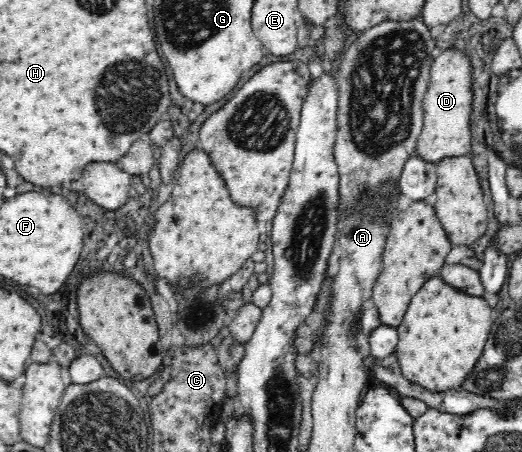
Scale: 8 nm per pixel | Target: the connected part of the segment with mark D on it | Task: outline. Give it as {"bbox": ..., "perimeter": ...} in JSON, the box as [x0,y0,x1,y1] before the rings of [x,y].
{"bbox":[416,49,472,164],"perimeter":[[[448,49],[432,61],[430,81],[424,95],[423,129],[416,145],[418,157],[434,164],[447,157],[469,155],[472,83],[471,62],[462,51]]]}

